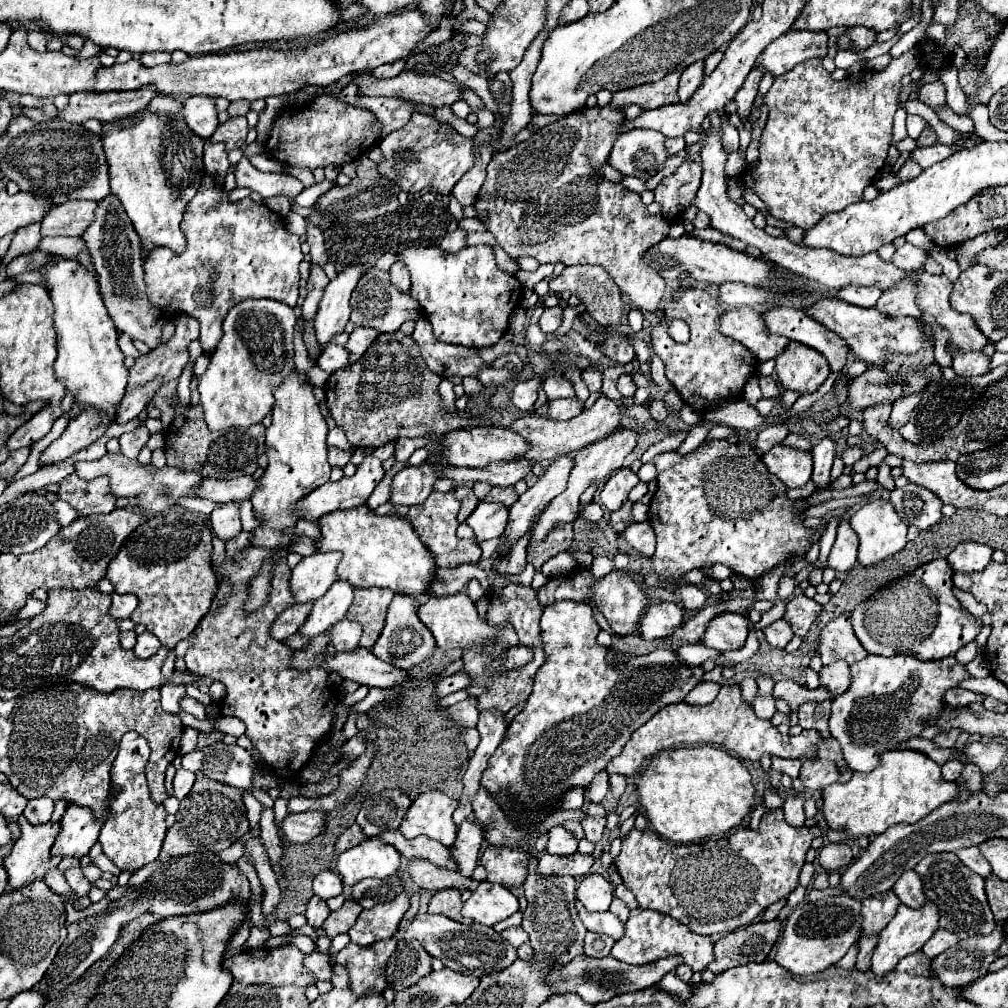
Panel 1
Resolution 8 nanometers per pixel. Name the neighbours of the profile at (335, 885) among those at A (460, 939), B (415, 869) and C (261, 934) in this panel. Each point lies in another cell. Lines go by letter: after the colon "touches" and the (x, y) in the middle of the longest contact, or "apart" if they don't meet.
A: apart
B: apart
C: apart

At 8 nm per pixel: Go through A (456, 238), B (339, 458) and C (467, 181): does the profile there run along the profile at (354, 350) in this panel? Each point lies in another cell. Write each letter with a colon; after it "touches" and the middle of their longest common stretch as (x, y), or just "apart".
A: apart
B: apart
C: apart

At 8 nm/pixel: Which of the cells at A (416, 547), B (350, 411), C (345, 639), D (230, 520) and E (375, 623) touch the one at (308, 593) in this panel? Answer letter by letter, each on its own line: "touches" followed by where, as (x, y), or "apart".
A: touches (338, 561)
B: apart
C: apart
D: apart
E: apart

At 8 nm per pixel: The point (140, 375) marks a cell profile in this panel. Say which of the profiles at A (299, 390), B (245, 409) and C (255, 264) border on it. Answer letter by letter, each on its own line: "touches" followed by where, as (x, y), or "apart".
A: apart
B: apart
C: touches (195, 319)

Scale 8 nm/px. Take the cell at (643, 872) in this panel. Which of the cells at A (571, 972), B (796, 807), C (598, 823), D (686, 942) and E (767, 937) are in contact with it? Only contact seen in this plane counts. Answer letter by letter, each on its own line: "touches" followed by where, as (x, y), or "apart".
A: apart
B: touches (788, 822)
C: apart
D: touches (675, 919)
E: touches (738, 927)

